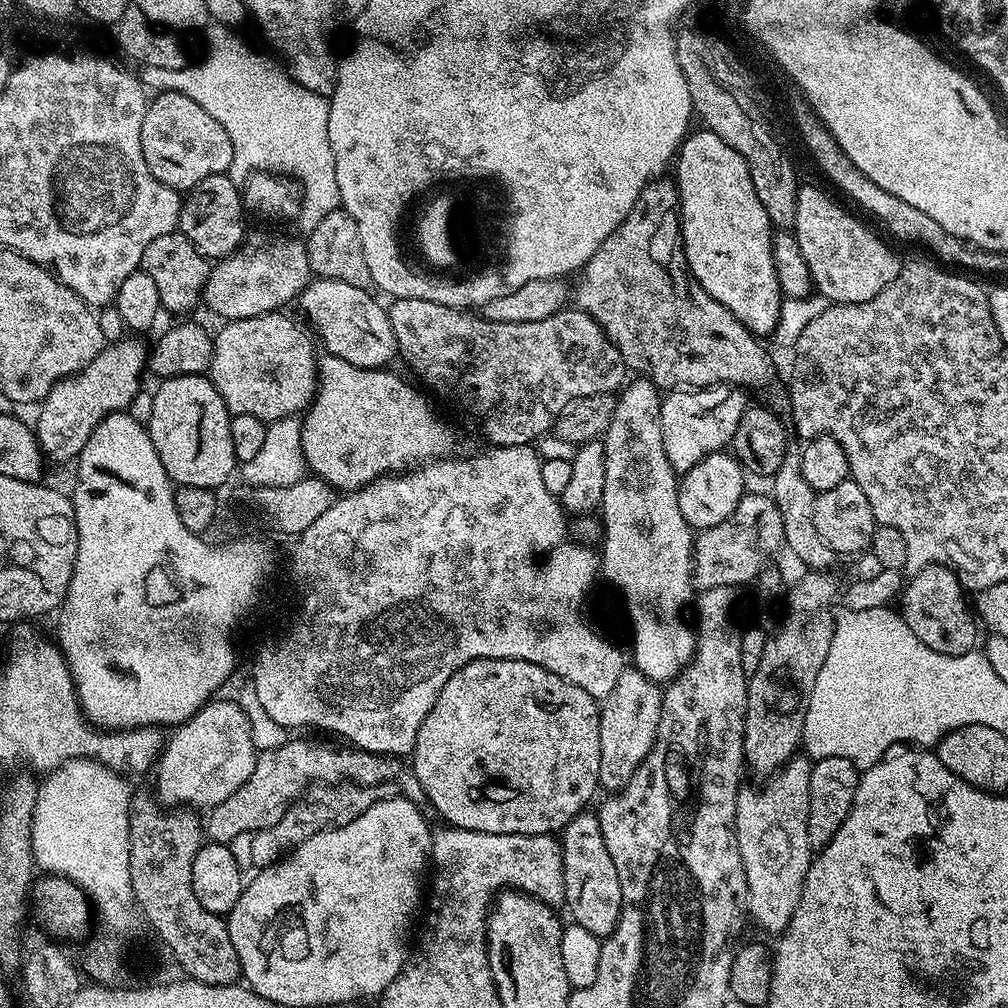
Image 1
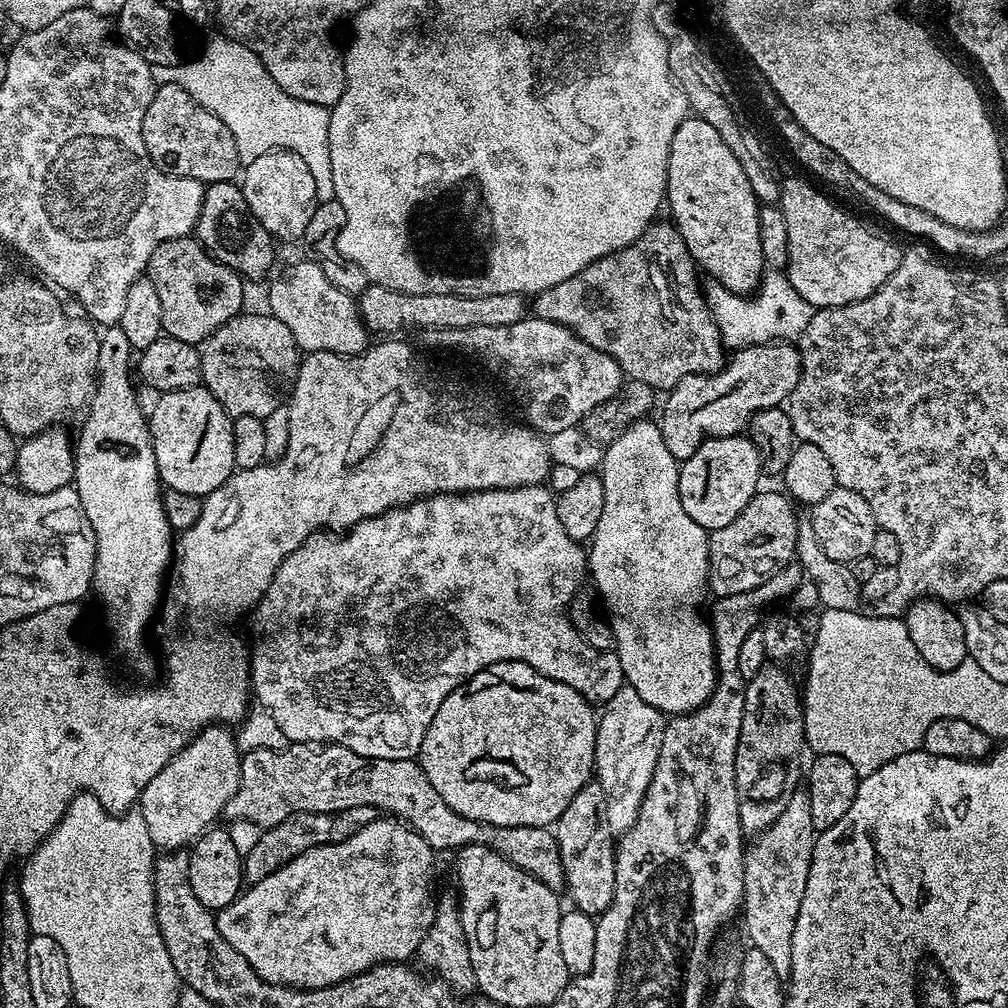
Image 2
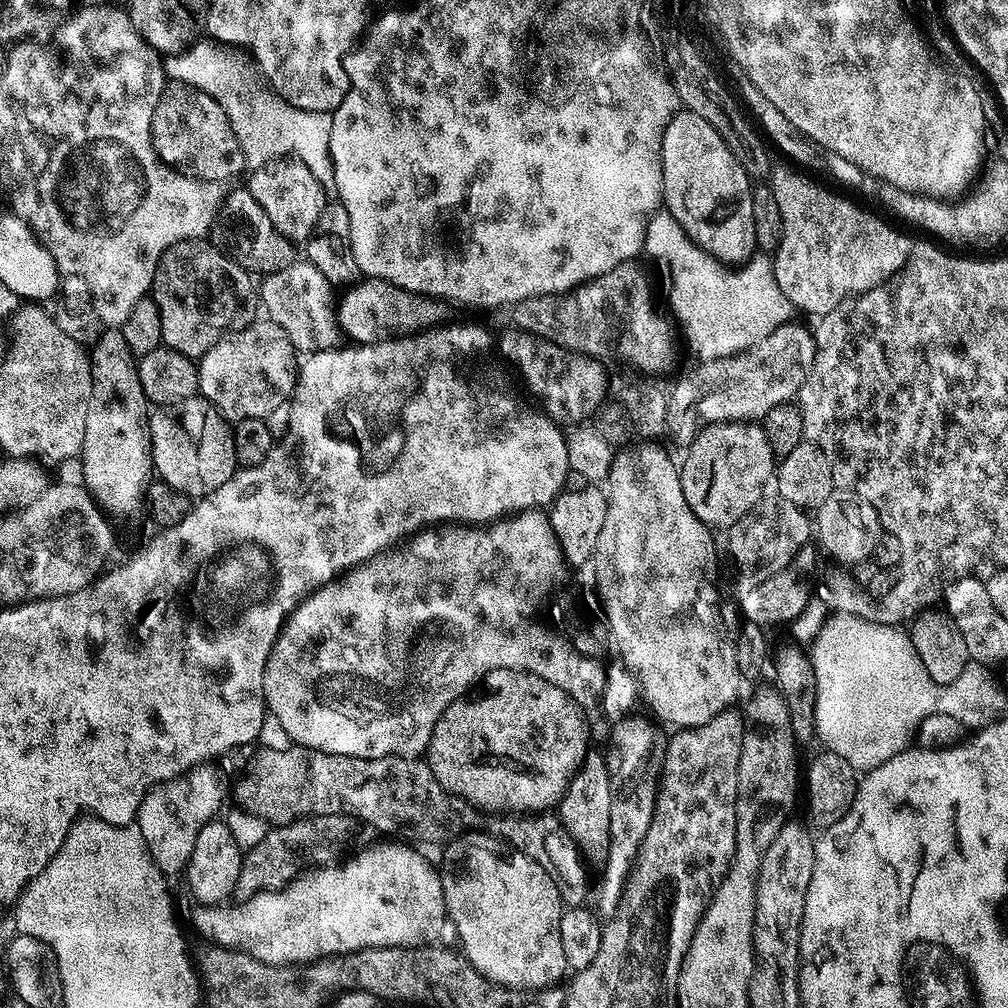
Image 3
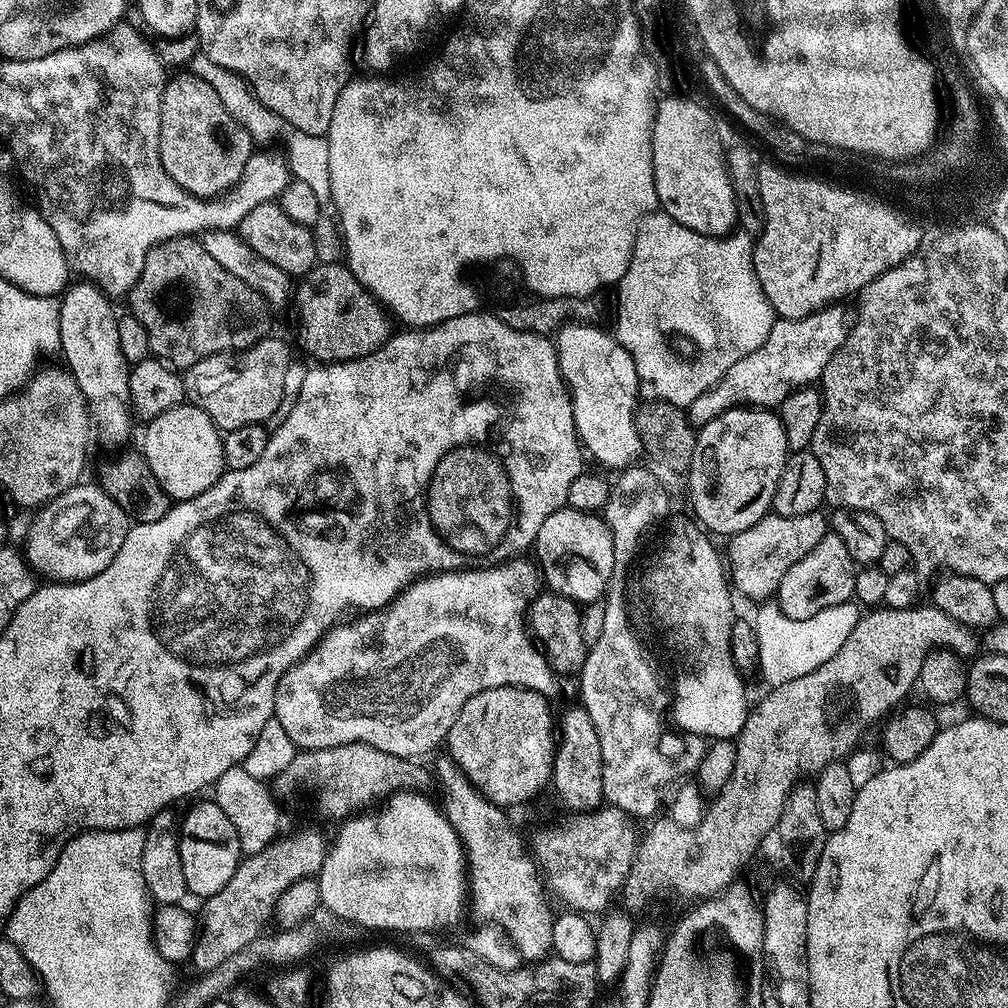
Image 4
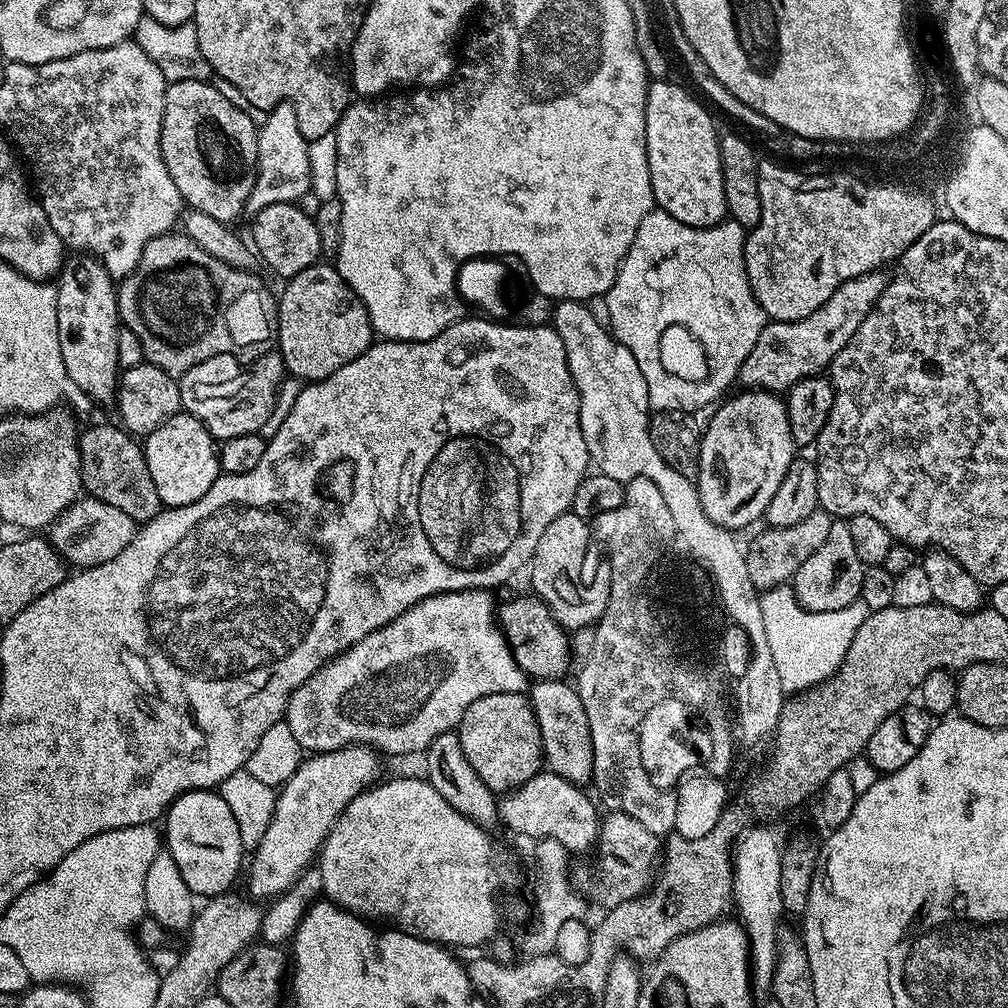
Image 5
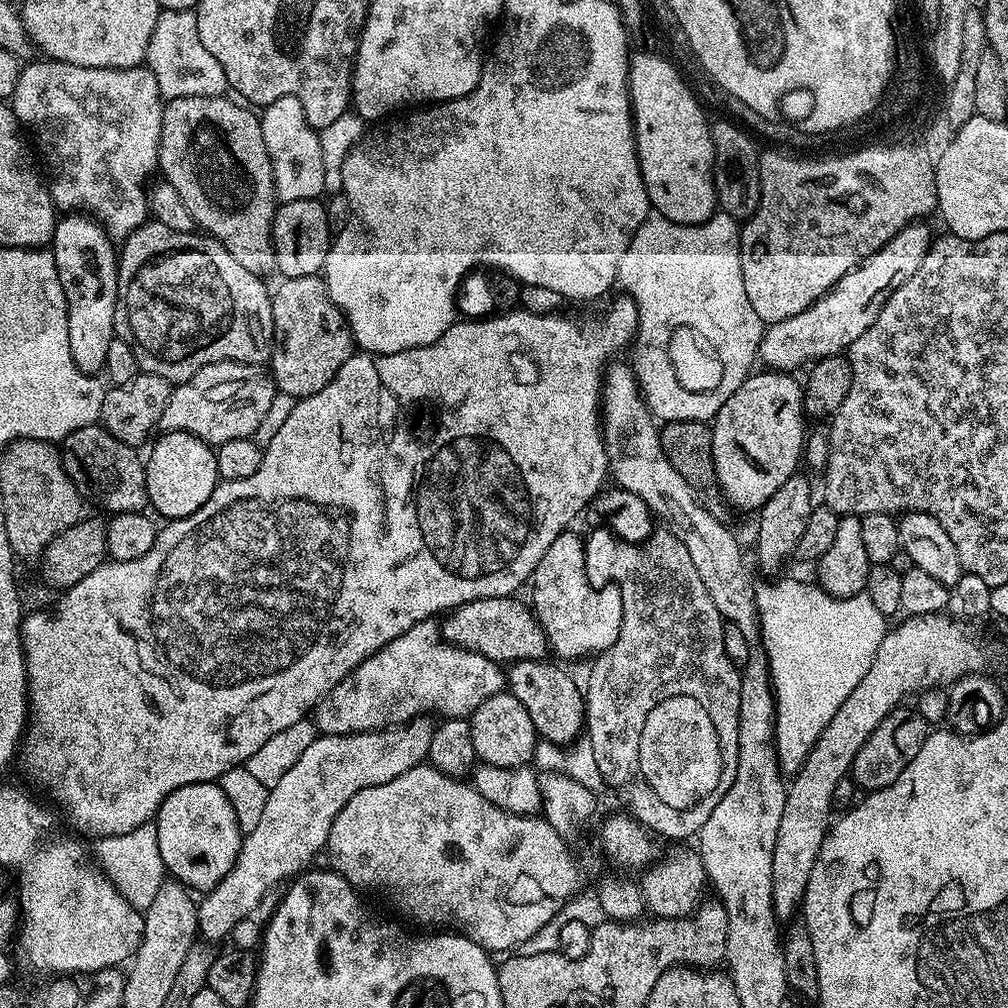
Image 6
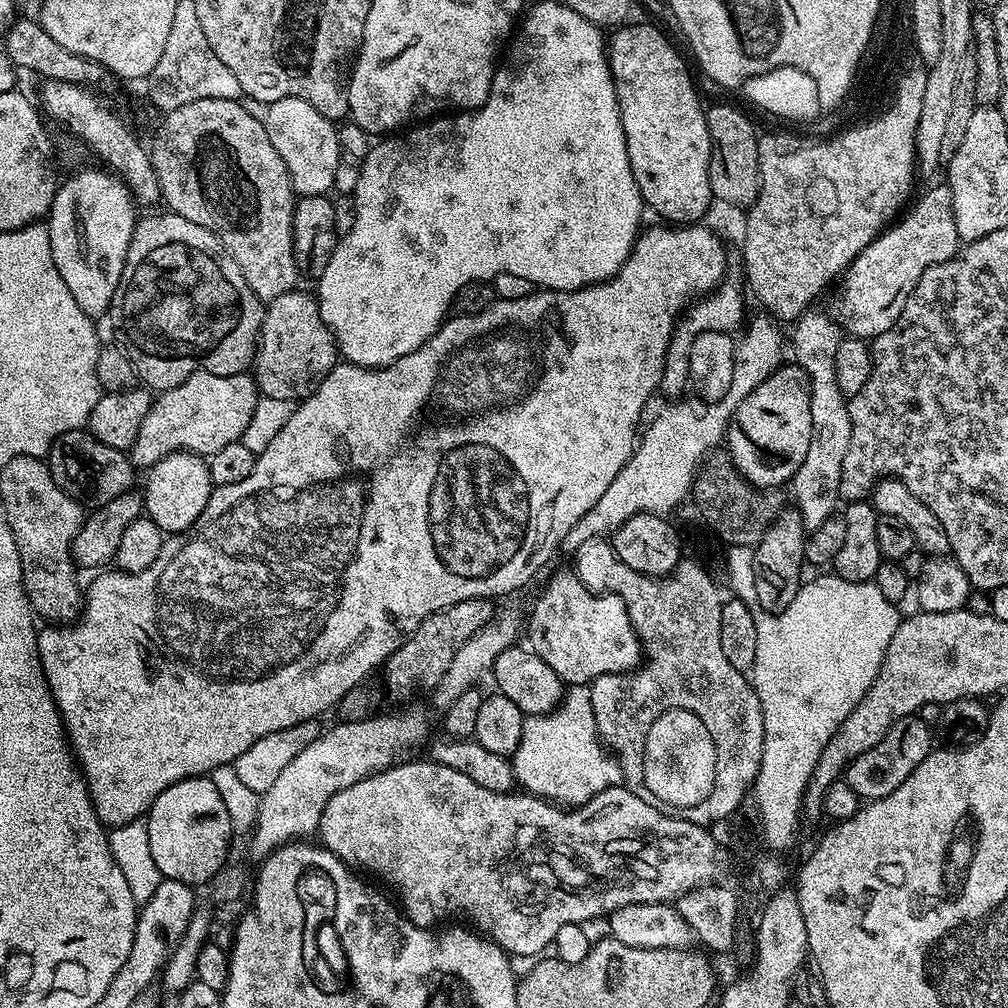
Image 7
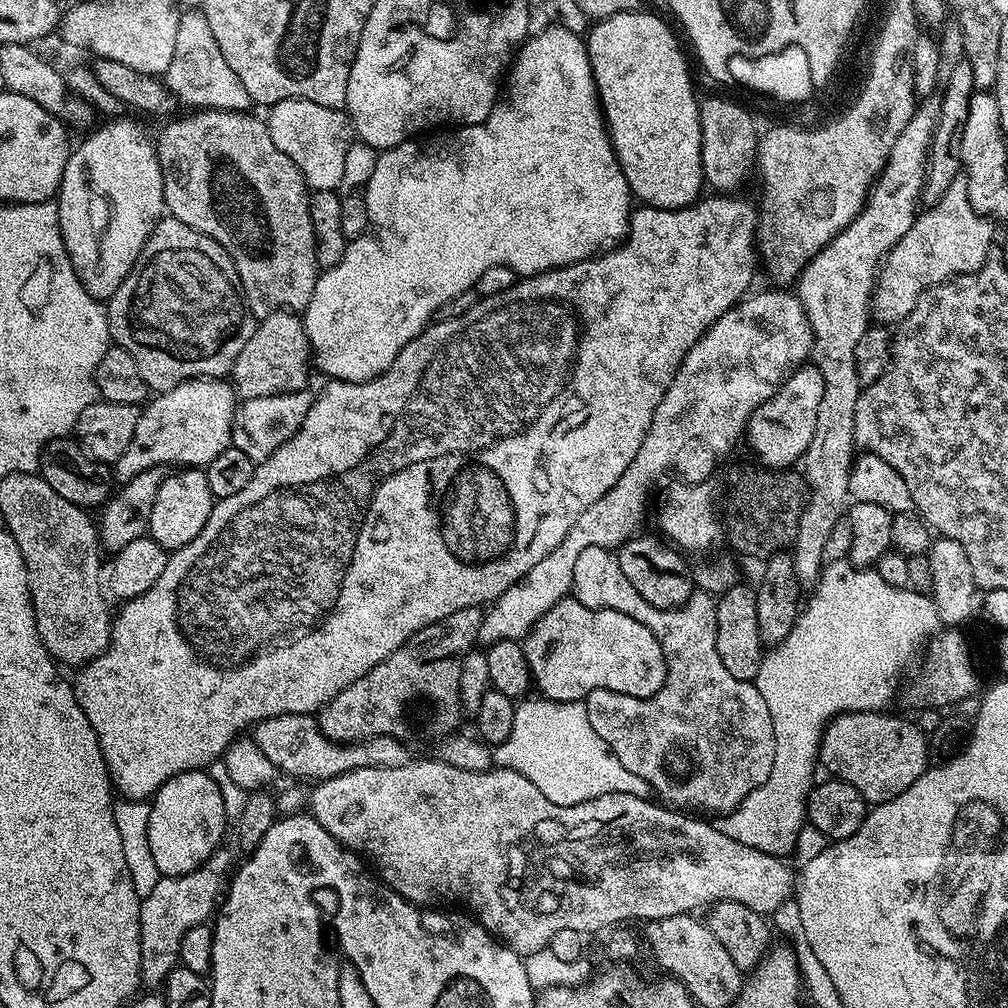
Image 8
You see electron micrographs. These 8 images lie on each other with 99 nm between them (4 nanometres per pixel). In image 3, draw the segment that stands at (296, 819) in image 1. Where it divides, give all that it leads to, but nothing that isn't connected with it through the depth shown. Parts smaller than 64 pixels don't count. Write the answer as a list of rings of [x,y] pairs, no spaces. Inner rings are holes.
[[[342,815],[313,816],[307,820],[296,820],[292,824],[269,827],[266,838],[262,838],[258,846],[243,853],[234,891],[235,899],[243,902],[262,892],[276,892],[305,870],[339,861],[340,851],[352,840],[352,827],[352,817]]]

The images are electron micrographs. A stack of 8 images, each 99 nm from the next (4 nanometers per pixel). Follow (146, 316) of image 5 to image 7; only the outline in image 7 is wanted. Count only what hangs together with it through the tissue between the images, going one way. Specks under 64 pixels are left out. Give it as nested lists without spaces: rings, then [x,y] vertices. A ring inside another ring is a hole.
[[[171,210],[163,211],[157,216],[141,215],[137,219],[114,301],[116,320],[120,323],[121,334],[124,335],[122,347],[130,362],[134,362],[139,383],[149,390],[162,393],[169,392],[174,386],[186,382],[186,378],[190,378],[190,374],[195,372],[209,372],[215,376],[239,376],[247,373],[253,367],[256,358],[256,346],[260,338],[260,327],[264,321],[265,305],[256,297],[254,290],[250,290],[238,262],[234,262],[234,258],[226,251],[223,242],[215,234],[198,226],[198,222],[190,222],[190,218],[182,218]]]

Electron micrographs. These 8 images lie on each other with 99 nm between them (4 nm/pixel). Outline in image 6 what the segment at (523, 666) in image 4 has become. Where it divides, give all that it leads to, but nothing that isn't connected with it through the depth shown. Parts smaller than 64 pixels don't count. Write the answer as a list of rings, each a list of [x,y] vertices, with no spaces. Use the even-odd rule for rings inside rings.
[[[429,618],[410,626],[406,634],[394,638],[394,642],[382,646],[377,652],[371,652],[346,679],[335,684],[316,705],[314,723],[317,733],[337,736],[395,728],[398,724],[432,714],[428,713],[432,711],[441,712],[439,715],[444,718],[468,718],[474,710],[478,710],[478,706],[482,706],[482,702],[486,702],[486,698],[498,695],[505,688],[506,672],[497,661],[473,649],[442,642],[441,625]]]

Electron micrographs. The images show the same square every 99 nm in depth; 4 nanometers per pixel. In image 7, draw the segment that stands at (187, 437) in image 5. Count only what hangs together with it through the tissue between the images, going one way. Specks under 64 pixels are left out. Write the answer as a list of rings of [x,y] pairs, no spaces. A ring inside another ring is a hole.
[[[172,452],[169,456],[163,456],[154,467],[147,469],[148,485],[142,488],[144,498],[144,512],[147,519],[153,520],[165,534],[184,532],[206,510],[206,502],[213,490],[208,460],[202,456],[195,456],[192,452]]]

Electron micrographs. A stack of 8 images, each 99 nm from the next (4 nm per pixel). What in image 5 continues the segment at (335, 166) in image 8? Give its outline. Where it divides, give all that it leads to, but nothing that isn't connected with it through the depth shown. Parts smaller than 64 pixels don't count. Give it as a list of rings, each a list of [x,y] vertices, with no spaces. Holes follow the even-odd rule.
[[[287,102],[279,104],[267,113],[268,116],[259,125],[258,158],[256,159],[256,189],[250,194],[247,211],[255,214],[266,206],[300,202],[310,192],[312,175],[310,174],[309,141],[304,139],[302,130],[298,130],[296,107]]]

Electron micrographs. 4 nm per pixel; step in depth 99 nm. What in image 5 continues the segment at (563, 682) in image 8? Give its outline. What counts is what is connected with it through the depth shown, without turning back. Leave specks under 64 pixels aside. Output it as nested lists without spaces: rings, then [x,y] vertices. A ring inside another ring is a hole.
[[[571,510],[563,512],[546,526],[530,561],[531,591],[548,605],[554,618],[566,630],[591,629],[602,618],[608,601],[605,581],[596,580],[593,584],[584,581],[584,563],[592,544],[592,532],[588,528],[591,528],[589,521],[578,518]]]

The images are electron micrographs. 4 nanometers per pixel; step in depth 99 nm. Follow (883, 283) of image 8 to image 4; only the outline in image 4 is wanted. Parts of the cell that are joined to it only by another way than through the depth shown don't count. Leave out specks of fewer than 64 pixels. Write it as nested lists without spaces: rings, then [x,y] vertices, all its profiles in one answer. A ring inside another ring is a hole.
[[[829,306],[821,312],[797,320],[777,319],[766,342],[762,342],[762,346],[758,346],[754,354],[738,358],[738,362],[734,362],[730,370],[722,374],[713,388],[694,398],[694,402],[686,409],[688,419],[693,425],[702,426],[732,408],[751,406],[775,409],[795,388],[806,388],[819,381],[830,358],[834,358],[834,354],[840,349],[847,336],[847,329],[840,306]]]

